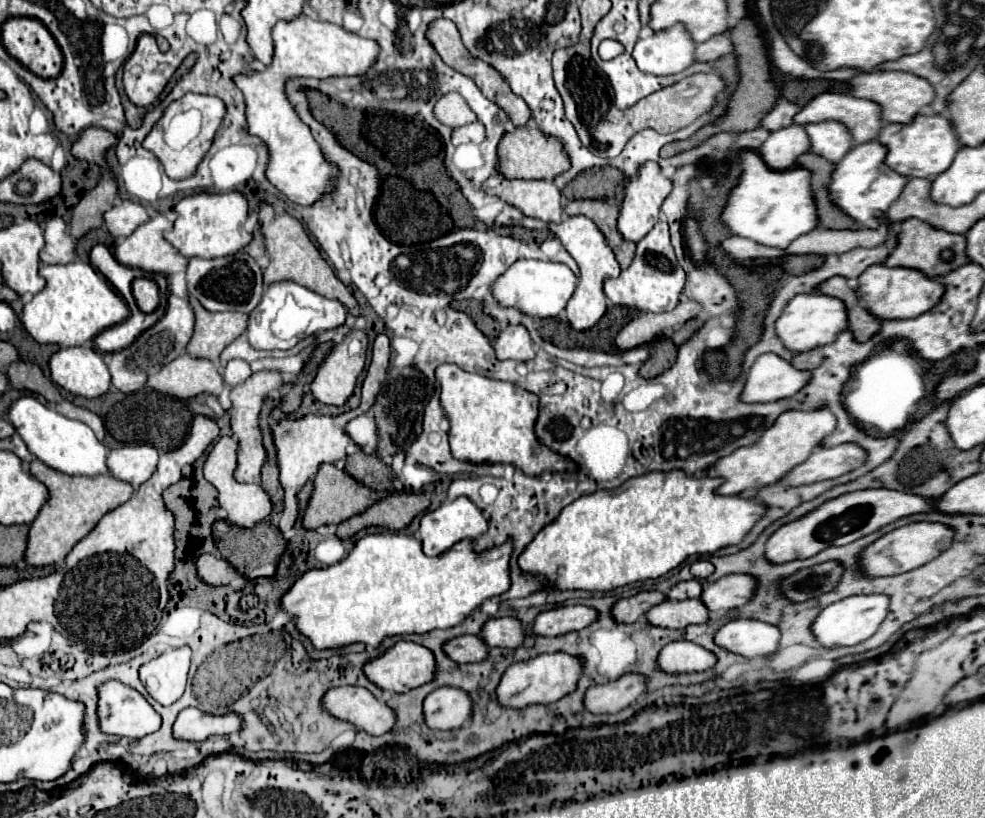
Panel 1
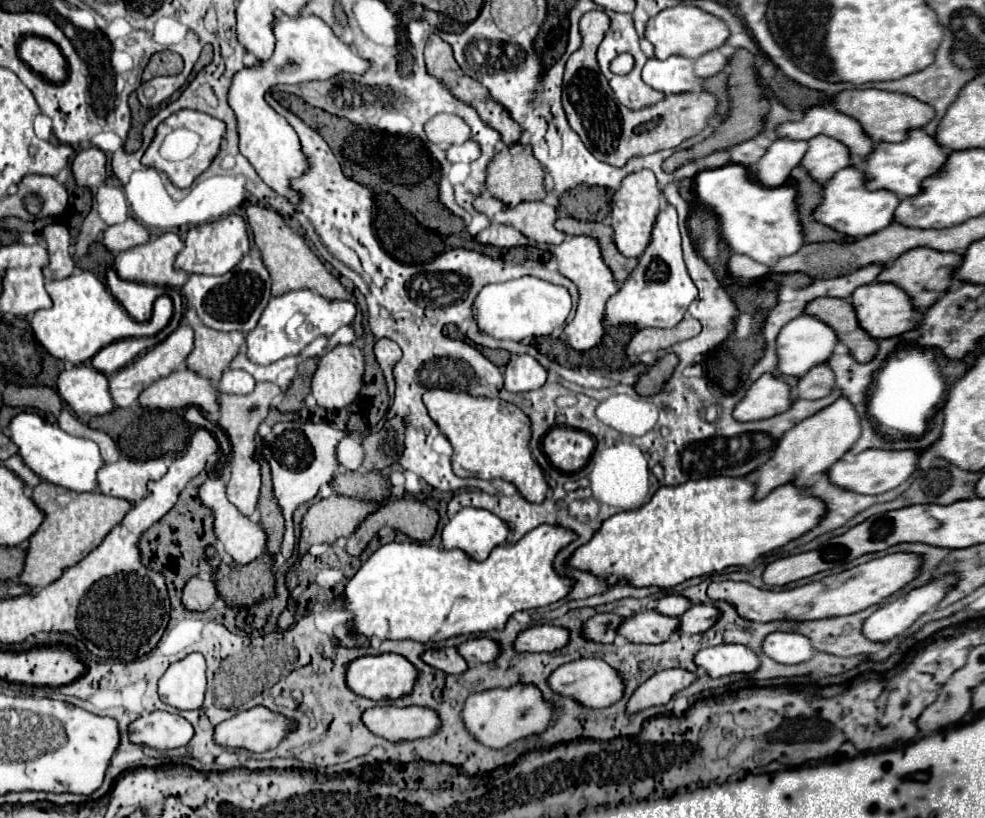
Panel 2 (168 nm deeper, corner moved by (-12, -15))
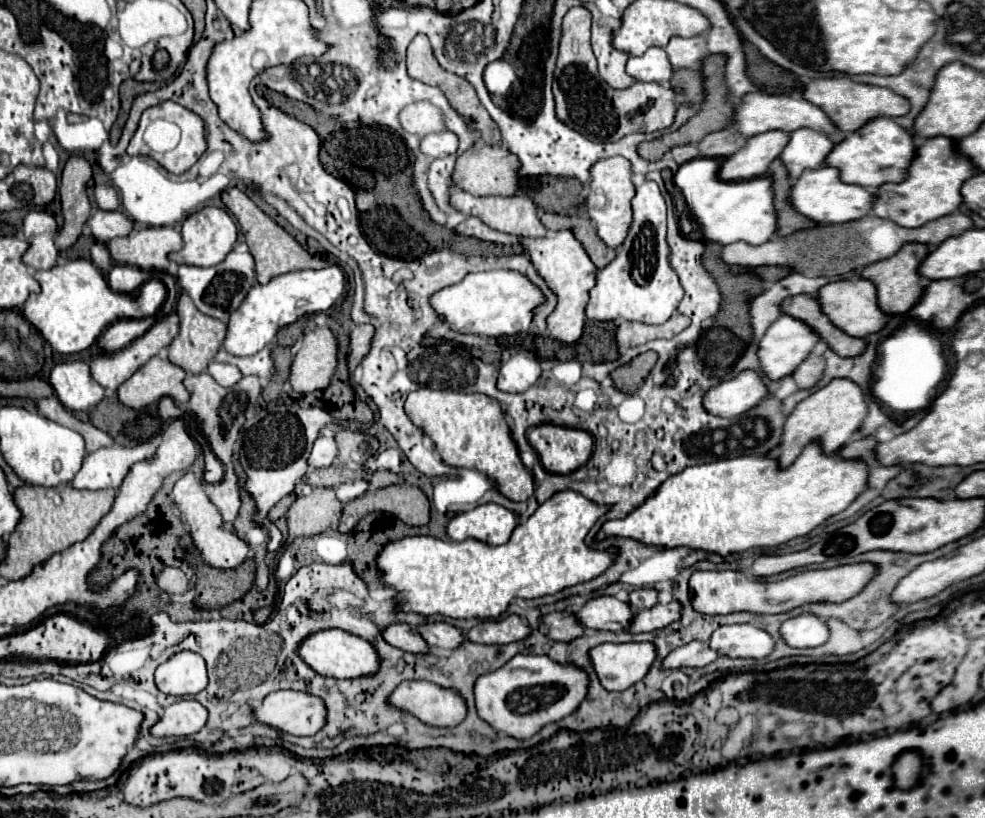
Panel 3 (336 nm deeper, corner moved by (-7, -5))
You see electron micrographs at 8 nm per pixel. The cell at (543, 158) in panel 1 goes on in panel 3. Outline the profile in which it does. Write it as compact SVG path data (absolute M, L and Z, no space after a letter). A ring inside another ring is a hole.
M476 144L456 158L452 184L476 196L512 196L516 192L518 166L520 166L518 158L514 158L514 154L510 154L504 146Z

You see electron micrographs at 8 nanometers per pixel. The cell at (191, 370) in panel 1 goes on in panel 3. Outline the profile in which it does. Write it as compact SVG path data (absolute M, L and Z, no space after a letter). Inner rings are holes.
M154 356L118 386L116 396L128 408L144 408L162 396L168 396L178 408L188 410L190 392L182 386L182 378L186 378L182 368L174 366L164 356Z

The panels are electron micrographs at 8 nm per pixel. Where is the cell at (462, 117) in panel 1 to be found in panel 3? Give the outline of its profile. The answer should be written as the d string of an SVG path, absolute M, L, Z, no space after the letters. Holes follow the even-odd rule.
M416 102L406 106L400 112L400 124L406 132L416 134L416 136L426 136L432 132L444 132L444 118L442 118L442 110L438 110L434 104L430 102Z

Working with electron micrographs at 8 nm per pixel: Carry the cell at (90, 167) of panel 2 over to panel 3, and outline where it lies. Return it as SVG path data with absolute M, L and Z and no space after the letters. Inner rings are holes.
M72 156L62 172L62 184L60 184L60 202L62 202L62 214L64 214L64 226L56 236L56 248L66 250L70 248L80 232L86 220L90 218L92 206L86 192L86 182L92 176L90 162L82 156Z

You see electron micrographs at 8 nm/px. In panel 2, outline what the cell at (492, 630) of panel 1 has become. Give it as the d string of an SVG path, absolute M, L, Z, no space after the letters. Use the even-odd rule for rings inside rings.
M473 638L461 644L459 652L471 666L475 666L475 664L497 660L501 654L501 644L491 638Z

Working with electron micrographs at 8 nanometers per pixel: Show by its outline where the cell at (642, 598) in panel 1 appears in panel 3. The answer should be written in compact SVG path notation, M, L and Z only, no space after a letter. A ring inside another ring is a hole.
M552 612L544 614L542 622L548 626L548 638L556 642L570 642L584 634L584 628L578 626L578 620L570 612Z

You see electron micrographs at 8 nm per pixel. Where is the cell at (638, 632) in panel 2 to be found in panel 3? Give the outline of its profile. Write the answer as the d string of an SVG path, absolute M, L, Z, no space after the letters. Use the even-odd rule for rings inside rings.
M598 596L580 608L576 612L576 618L584 628L624 632L630 626L634 612L630 606L626 606L624 600L618 600L616 596Z

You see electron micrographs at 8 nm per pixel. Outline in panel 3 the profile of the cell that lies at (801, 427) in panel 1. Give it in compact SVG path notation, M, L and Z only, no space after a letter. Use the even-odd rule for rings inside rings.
M834 378L828 386L816 390L814 394L810 394L808 398L804 398L794 412L788 416L786 426L784 426L784 434L782 434L782 442L780 442L780 466L786 468L790 466L800 452L804 450L806 444L810 444L812 440L820 440L824 452L838 452L848 438L860 428L862 420L868 414L868 406L864 402L864 394L862 388L848 380L848 378Z

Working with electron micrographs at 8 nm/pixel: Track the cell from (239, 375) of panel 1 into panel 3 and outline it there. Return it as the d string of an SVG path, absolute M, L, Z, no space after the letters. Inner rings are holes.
M210 362L210 364L208 364L208 374L210 374L220 386L226 386L226 388L234 386L234 384L242 378L242 374L240 374L240 370L238 370L236 366L232 366L232 364L222 364L222 362Z

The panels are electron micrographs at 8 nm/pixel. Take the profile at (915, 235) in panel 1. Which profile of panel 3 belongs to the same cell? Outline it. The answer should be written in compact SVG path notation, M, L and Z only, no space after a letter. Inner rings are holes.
M906 244L902 246L892 258L874 262L870 266L866 266L862 270L862 278L874 282L876 290L878 290L878 306L884 314L904 314L908 312L918 298L922 296L924 288L920 288L920 274L918 274L918 266L922 262L922 258L928 254L928 248L922 244Z

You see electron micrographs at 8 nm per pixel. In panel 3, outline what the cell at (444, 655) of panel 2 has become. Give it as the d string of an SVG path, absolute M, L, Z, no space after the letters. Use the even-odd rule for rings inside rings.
M396 622L396 624L390 624L382 630L382 638L400 648L400 650L406 650L406 652L412 652L412 654L420 654L420 652L428 652L428 646L424 642L424 638L414 630L410 628L406 622Z

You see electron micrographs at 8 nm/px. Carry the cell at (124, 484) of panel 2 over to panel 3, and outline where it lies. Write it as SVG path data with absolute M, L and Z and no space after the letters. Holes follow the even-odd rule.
M142 442L136 446L106 446L92 454L88 454L82 462L82 468L72 478L72 486L78 490L102 490L102 488L118 488L122 484L122 478L126 476L126 470L134 462L140 462L142 458L150 458L154 454L156 446L154 442Z

